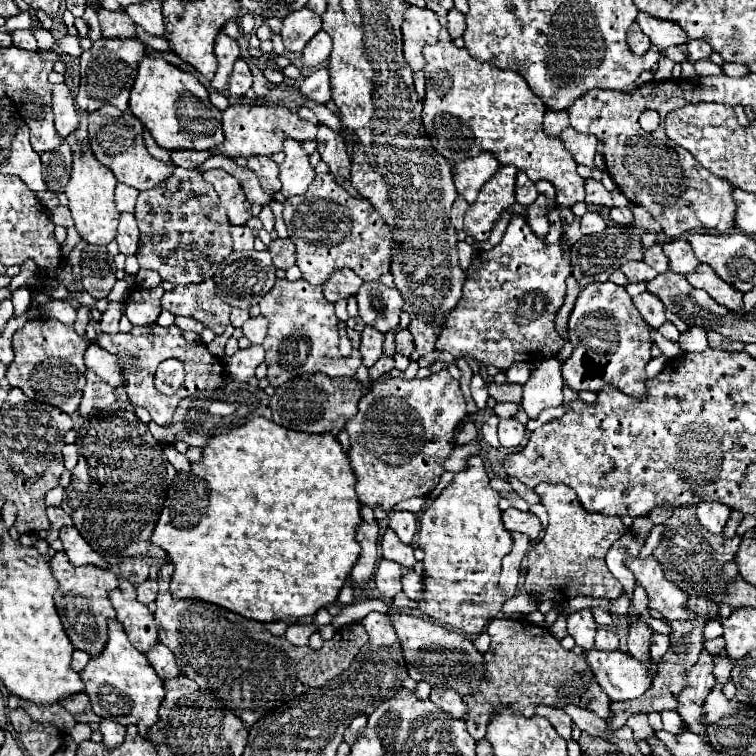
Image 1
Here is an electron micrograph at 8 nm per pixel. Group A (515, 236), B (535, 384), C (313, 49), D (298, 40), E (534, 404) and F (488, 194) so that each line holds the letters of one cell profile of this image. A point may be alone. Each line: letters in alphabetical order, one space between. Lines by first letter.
A
B E
C
D
F

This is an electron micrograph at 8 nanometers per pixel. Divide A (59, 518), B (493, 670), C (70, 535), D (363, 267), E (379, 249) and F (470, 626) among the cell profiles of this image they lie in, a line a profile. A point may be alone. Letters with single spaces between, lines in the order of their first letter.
A
B
C
D E
F

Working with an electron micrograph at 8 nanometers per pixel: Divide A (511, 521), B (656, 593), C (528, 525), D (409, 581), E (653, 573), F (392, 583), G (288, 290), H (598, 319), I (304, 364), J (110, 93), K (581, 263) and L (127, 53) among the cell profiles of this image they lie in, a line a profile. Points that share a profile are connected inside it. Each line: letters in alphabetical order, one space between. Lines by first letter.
A C
B E
D
F
G I
H
J L
K

